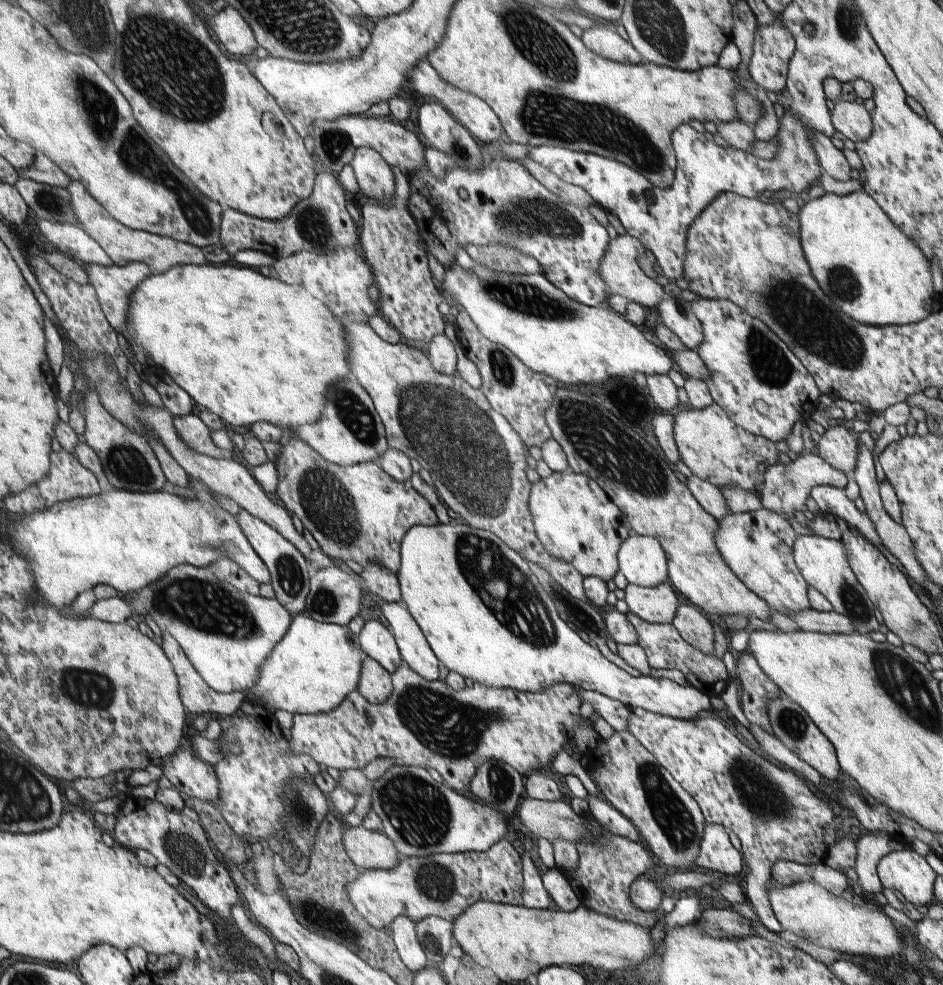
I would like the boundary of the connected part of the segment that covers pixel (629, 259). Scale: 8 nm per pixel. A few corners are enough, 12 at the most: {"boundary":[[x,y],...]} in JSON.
{"boundary":[[611,239],[600,272],[610,294],[651,312],[668,298],[638,268],[638,242]]}

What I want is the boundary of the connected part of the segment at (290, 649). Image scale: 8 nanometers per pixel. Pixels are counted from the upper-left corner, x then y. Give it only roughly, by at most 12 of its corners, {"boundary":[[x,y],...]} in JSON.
{"boundary":[[295,615],[249,700],[330,712],[366,657],[348,625]]}

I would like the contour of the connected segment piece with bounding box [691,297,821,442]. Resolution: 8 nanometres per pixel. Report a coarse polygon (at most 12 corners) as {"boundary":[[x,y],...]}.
{"boundary":[[731,300],[691,302],[710,394],[776,442],[821,392],[796,353]]}

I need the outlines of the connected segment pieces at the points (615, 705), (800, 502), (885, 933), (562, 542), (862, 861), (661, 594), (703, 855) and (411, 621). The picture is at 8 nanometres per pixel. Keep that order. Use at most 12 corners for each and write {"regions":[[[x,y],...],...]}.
{"regions":[[[580,689],[615,731],[629,730],[629,706],[596,691]],[[807,452],[765,474],[765,509],[796,524],[811,488],[849,478]],[[810,881],[771,886],[783,930],[850,959],[903,951],[879,905]],[[553,472],[529,496],[537,535],[608,582],[631,522],[597,481]],[[886,834],[857,839],[855,871],[864,892],[882,892],[878,863],[907,846]],[[670,582],[628,583],[630,611],[650,623],[672,623],[678,596]],[[706,824],[694,862],[736,876],[745,860],[728,834]],[[381,601],[404,662],[438,680],[438,657],[404,602]]]}

